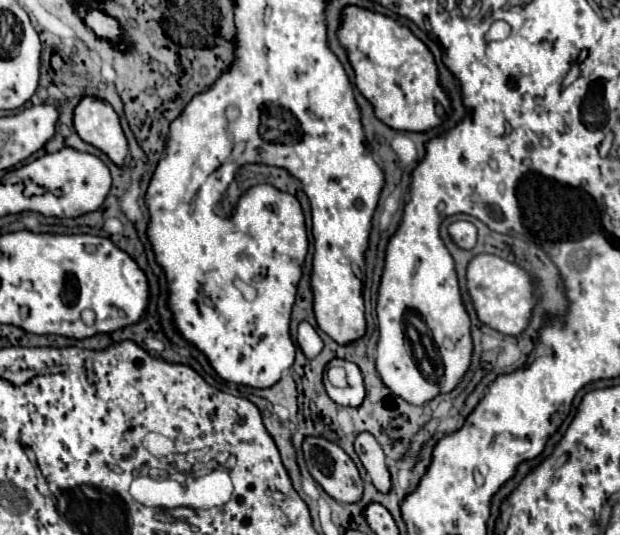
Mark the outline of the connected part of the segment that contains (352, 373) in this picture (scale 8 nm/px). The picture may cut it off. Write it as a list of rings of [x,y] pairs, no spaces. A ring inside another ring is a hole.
[[[333,359],[335,365],[341,365],[345,369],[345,377],[347,377],[347,387],[339,389],[339,387],[333,387],[327,379],[325,379],[325,389],[327,389],[327,395],[339,403],[339,405],[361,405],[363,403],[363,397],[365,397],[365,387],[363,387],[363,377],[359,373],[359,367],[355,363],[349,363],[345,359]]]

